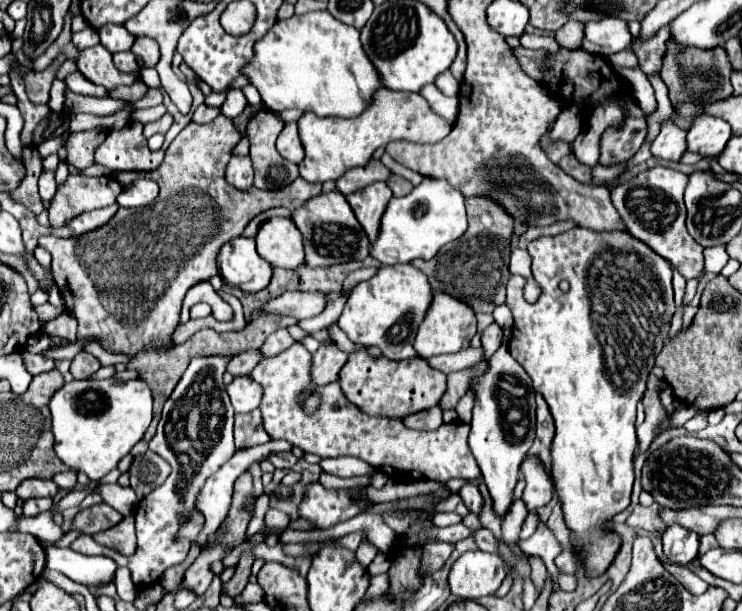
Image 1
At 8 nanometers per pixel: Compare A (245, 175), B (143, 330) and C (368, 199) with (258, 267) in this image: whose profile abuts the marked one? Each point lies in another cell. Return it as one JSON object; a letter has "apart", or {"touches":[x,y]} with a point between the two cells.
{"A":"apart","B":{"touches":[220,249]},"C":"apart"}

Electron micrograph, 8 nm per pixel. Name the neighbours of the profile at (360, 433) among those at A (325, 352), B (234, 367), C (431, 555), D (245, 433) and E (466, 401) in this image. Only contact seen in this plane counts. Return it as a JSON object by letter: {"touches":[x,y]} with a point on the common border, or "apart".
{"A":{"touches":[309,382]},"B":{"touches":[255,366]},"C":"apart","D":{"touches":[263,424]},"E":{"touches":[463,421]}}

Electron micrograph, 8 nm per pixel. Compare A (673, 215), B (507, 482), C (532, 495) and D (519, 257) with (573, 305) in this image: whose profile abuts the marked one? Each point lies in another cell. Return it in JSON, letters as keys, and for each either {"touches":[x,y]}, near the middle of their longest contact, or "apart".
{"A":{"touches":[651,249]},"B":{"touches":[521,367]},"C":{"touches":[552,480]},"D":{"touches":[530,263]}}

